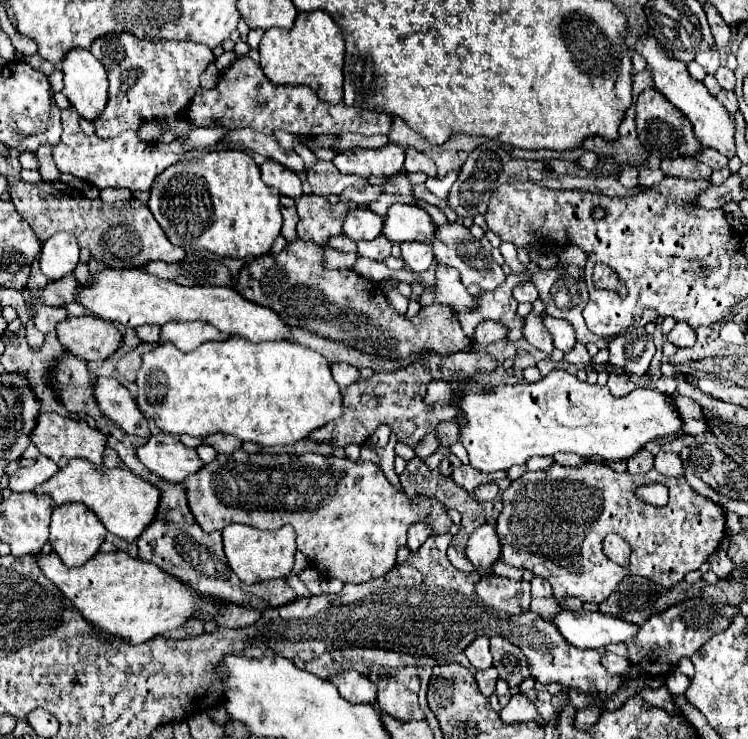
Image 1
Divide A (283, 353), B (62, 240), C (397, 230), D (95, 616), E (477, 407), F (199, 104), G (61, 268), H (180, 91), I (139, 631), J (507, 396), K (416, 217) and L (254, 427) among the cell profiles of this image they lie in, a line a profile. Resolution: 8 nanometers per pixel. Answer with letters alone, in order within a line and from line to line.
A L
B G
C K
D I
E J
F
H

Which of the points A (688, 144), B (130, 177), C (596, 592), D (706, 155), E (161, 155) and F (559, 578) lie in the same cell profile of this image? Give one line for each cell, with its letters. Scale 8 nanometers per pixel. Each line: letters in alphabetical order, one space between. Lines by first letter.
A
B E
C F
D

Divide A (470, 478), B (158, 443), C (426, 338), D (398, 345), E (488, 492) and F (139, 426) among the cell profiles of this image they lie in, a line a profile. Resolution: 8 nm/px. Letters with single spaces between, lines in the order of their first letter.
A
B
C D
E
F

